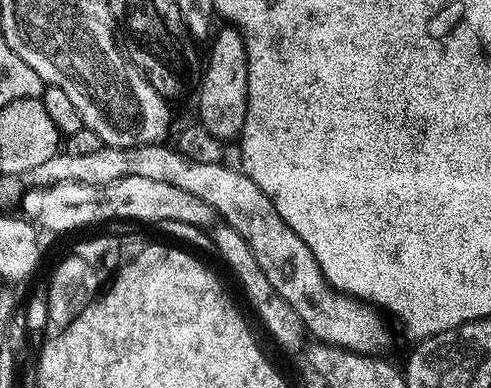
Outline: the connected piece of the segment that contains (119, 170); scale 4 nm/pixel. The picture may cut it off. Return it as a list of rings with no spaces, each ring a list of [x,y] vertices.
[[[158,142],[133,148],[103,145],[99,151],[86,153],[85,156],[71,156],[64,152],[55,154],[53,160],[45,160],[45,164],[39,166],[37,171],[39,181],[37,182],[40,187],[48,187],[56,182],[80,182],[81,184],[104,186],[110,182],[121,180],[125,176],[142,176],[148,180],[161,180],[165,184],[174,184],[177,188],[192,193],[193,196],[201,196],[201,200],[205,200],[212,206],[216,215],[226,225],[233,227],[243,237],[245,244],[249,244],[249,248],[253,248],[253,256],[257,260],[257,264],[261,264],[261,272],[265,272],[265,280],[269,280],[269,284],[273,284],[275,291],[293,308],[293,312],[297,312],[306,333],[310,337],[311,334],[315,337],[312,339],[329,346],[339,346],[342,350],[355,350],[359,354],[375,356],[383,352],[379,350],[385,349],[391,342],[391,334],[387,331],[386,324],[383,323],[384,315],[362,298],[354,298],[347,293],[336,292],[327,283],[327,277],[321,272],[313,252],[309,252],[309,244],[305,244],[305,240],[301,240],[301,236],[297,236],[297,232],[293,232],[293,228],[289,228],[289,224],[285,224],[285,220],[281,220],[281,212],[277,212],[277,208],[273,208],[269,196],[265,196],[265,192],[261,192],[261,188],[257,188],[257,184],[253,184],[250,176],[238,169],[235,170],[230,170],[223,162],[197,164],[170,145]]]

